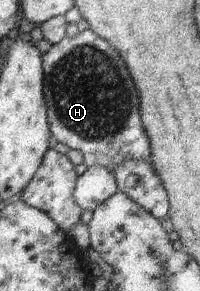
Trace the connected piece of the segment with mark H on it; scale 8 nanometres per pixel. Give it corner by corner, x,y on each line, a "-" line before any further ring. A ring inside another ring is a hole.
91,29
79,31
73,37
63,37
41,55
43,100
50,135
67,148
77,150
85,166
99,165
112,172
123,159
149,163
149,142
143,132
137,112
137,92
129,80
127,68
117,52

